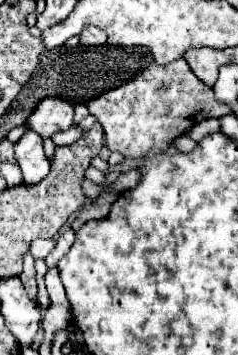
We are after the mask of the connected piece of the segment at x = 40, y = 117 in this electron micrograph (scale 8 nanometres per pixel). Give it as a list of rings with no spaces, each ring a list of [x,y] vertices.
[[[43,98],[33,114],[27,118],[27,126],[41,134],[41,138],[51,138],[59,130],[67,130],[73,124],[73,106],[61,98]]]

